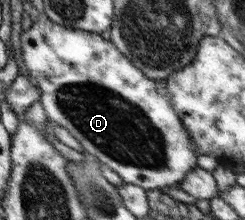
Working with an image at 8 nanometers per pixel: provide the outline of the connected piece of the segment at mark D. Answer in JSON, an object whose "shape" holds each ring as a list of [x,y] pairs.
{"shape":[[[46,17],[33,22],[27,31],[23,31],[20,34],[20,40],[22,48],[21,58],[30,75],[37,79],[41,94],[40,101],[45,114],[48,116],[48,120],[66,128],[79,141],[79,144],[81,144],[85,151],[93,154],[93,156],[97,156],[103,164],[107,164],[113,172],[117,172],[121,176],[123,183],[140,186],[145,190],[172,186],[179,184],[191,169],[198,166],[196,150],[194,149],[194,144],[192,144],[193,140],[190,140],[188,130],[184,127],[176,109],[172,107],[165,79],[159,81],[145,76],[145,73],[141,72],[141,69],[137,68],[131,61],[128,61],[128,58],[121,54],[110,40],[103,39],[99,33],[77,30],[76,28],[65,28],[51,22]]]}

